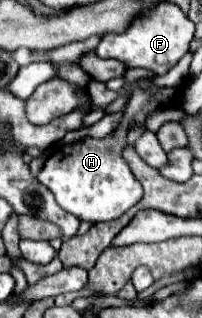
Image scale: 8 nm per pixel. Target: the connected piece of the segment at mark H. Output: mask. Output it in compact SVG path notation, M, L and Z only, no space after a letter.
M136 90L128 102L128 112L120 128L110 138L76 140L76 144L64 144L50 154L50 158L44 162L36 178L40 178L40 182L46 188L50 188L50 192L56 196L56 202L64 210L72 212L80 220L108 222L120 218L126 210L130 210L134 204L142 200L142 184L130 172L128 164L124 164L126 160L122 158L122 148L126 146L126 132L128 132L126 126L130 116L136 110L140 110L146 102L148 102L148 92Z

